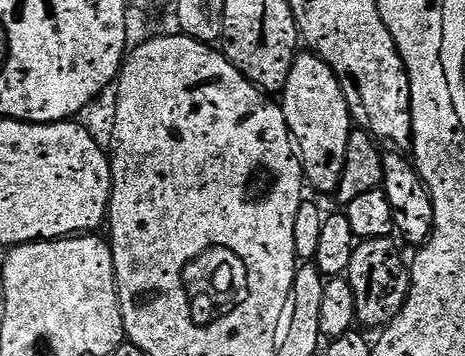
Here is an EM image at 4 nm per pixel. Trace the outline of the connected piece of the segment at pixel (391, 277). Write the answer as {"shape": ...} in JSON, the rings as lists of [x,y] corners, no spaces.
{"shape":[[[376,237],[363,239],[355,247],[348,269],[348,283],[354,295],[356,320],[363,329],[381,330],[398,317],[410,293],[410,269],[407,261],[402,261],[393,239]]]}

